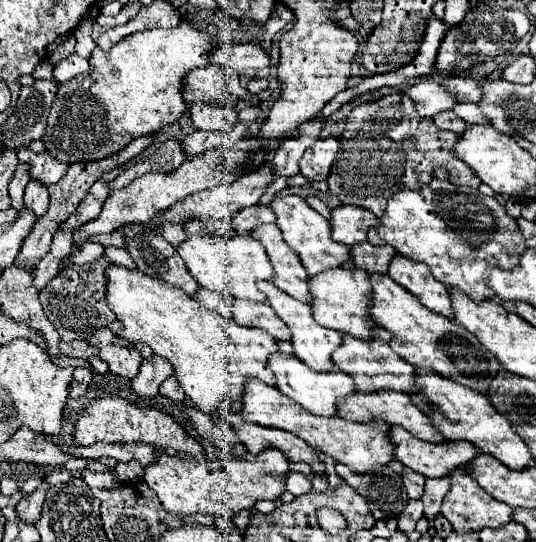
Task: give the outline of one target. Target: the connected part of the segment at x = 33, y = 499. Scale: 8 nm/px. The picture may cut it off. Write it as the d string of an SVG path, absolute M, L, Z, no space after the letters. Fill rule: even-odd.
M44 481L30 497L24 497L24 499L18 503L16 511L18 511L18 517L20 517L22 521L34 525L34 523L40 519L40 515L42 515L42 503L44 503L44 497L46 497L46 491L48 491L48 489L50 489L50 485Z

